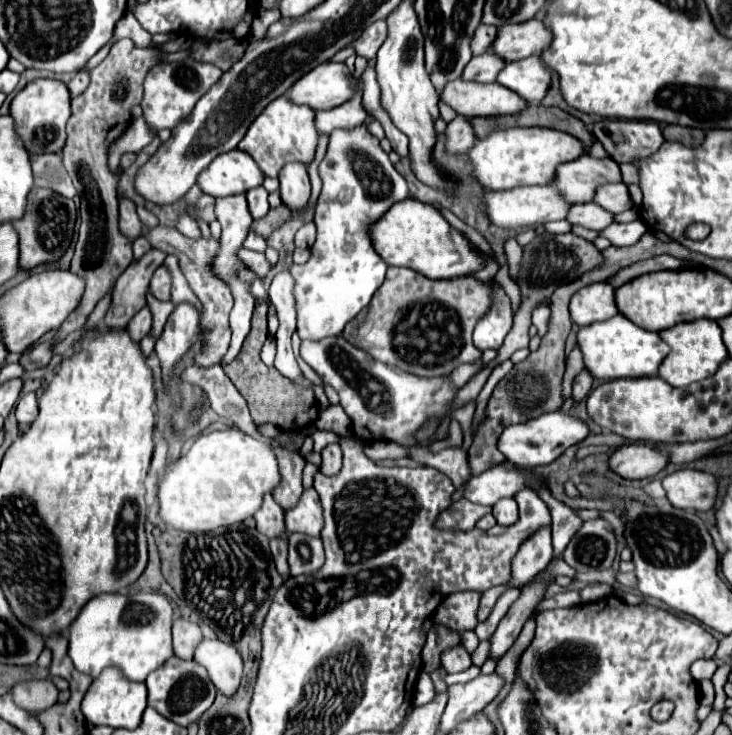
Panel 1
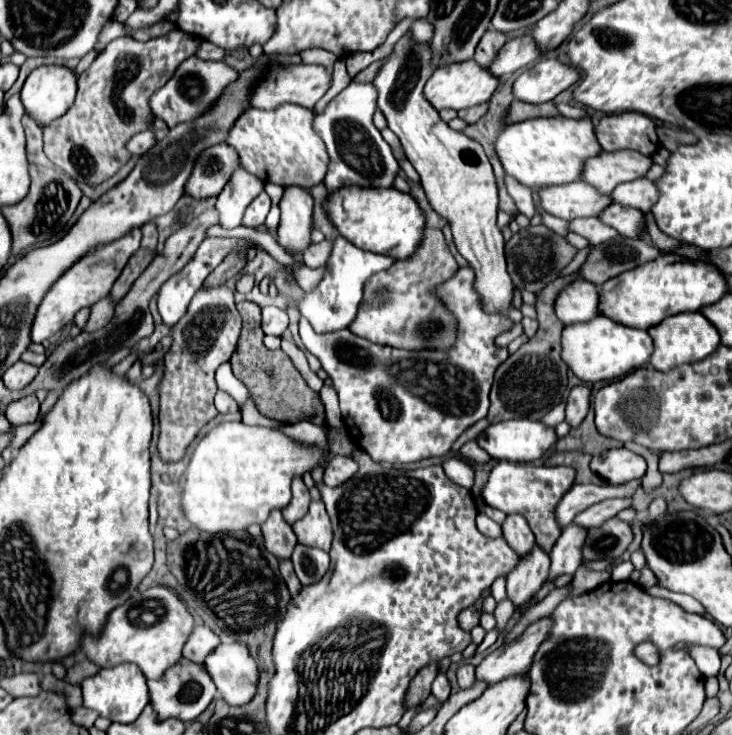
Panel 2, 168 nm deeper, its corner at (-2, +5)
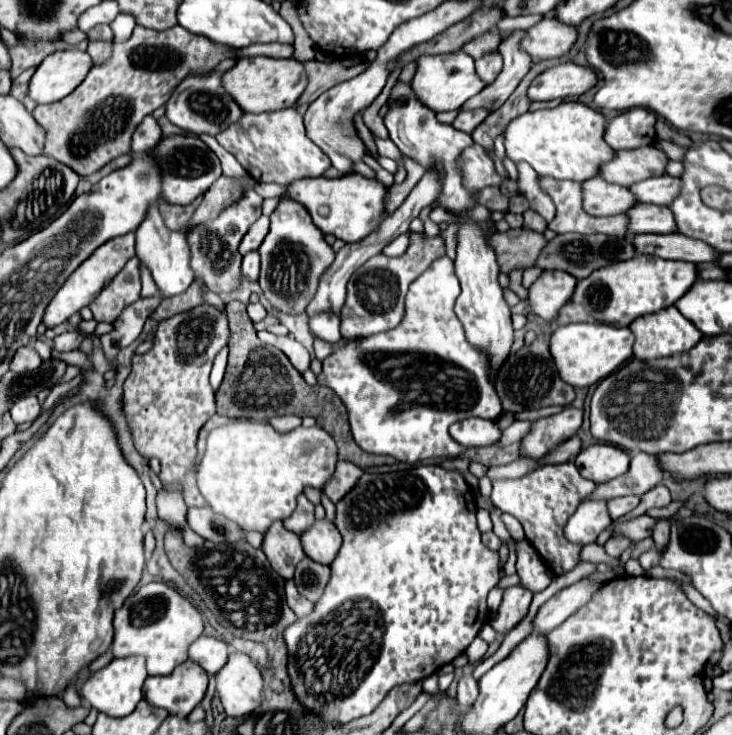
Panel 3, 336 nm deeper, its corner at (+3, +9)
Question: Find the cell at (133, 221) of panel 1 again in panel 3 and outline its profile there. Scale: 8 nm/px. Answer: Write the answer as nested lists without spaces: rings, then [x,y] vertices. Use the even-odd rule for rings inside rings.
[[[127,233],[127,235],[121,235],[121,237],[115,237],[107,243],[103,243],[99,249],[95,249],[91,253],[91,257],[87,257],[73,273],[71,277],[67,277],[67,281],[61,285],[61,289],[55,293],[55,297],[51,299],[51,303],[47,305],[45,309],[45,315],[43,315],[43,323],[47,329],[51,327],[57,327],[61,325],[63,321],[67,321],[73,313],[77,313],[79,309],[87,307],[99,293],[105,285],[111,283],[111,279],[123,269],[123,265],[135,257],[135,233]]]

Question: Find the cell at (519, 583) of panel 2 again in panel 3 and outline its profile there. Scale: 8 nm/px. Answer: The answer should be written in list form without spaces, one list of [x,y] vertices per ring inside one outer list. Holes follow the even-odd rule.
[[[521,583],[507,587],[503,593],[499,615],[497,615],[497,619],[491,621],[493,629],[501,631],[501,633],[511,631],[527,615],[531,599],[533,599],[533,593],[529,589],[523,589]]]

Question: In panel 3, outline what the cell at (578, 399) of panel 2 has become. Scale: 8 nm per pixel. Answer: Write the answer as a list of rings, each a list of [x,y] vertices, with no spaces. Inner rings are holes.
[[[565,407],[561,413],[537,419],[527,437],[523,437],[523,455],[539,459],[557,443],[573,437],[583,423],[583,409]]]

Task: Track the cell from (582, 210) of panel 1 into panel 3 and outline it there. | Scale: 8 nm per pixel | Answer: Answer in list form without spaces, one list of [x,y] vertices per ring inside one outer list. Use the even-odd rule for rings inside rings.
[[[635,203],[627,213],[629,225],[627,233],[629,235],[639,235],[639,233],[673,233],[675,229],[675,219],[669,207],[659,207],[659,205],[647,205],[647,203]]]

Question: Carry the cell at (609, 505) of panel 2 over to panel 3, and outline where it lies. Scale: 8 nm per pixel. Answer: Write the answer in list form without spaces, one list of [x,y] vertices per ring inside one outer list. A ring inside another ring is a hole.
[[[615,497],[607,501],[607,509],[609,509],[609,517],[613,521],[617,521],[619,517],[625,517],[627,513],[631,513],[639,503],[639,497]]]

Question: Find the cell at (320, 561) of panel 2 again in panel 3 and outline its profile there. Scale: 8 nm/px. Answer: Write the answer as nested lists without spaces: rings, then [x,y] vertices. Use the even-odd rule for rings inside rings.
[[[303,557],[303,561],[299,561],[299,565],[295,567],[295,585],[299,593],[309,601],[317,601],[321,597],[327,579],[329,579],[329,567],[311,561],[309,557]]]

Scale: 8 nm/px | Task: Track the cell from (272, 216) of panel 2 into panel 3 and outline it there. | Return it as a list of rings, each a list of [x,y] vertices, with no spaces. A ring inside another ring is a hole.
[[[261,215],[261,217],[251,225],[251,229],[247,231],[247,235],[243,237],[243,241],[241,241],[241,245],[239,245],[239,253],[245,255],[247,251],[257,249],[257,247],[263,243],[267,231],[269,231],[269,217],[267,217],[267,215]]]

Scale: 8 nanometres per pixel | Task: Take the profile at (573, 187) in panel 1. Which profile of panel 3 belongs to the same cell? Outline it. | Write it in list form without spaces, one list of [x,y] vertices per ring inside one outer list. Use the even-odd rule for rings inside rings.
[[[653,145],[631,149],[631,151],[617,151],[615,157],[599,167],[599,175],[609,183],[629,187],[637,181],[647,177],[663,175],[667,157]]]

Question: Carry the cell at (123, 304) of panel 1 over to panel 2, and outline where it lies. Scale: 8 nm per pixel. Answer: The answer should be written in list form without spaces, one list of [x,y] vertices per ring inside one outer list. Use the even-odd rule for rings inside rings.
[[[108,297],[104,301],[98,301],[92,307],[92,313],[90,313],[90,319],[84,325],[84,331],[86,333],[94,333],[94,331],[102,329],[112,319],[112,313],[114,313],[114,303]]]

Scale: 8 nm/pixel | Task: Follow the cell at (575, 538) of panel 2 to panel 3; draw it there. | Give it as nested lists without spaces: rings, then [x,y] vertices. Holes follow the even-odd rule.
[[[587,501],[577,507],[565,525],[565,537],[577,545],[595,543],[597,535],[611,525],[607,515],[607,501]]]

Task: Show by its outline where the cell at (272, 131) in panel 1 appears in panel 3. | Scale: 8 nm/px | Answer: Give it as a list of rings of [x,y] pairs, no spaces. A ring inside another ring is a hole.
[[[295,107],[269,113],[243,113],[235,125],[223,129],[215,135],[215,139],[231,155],[235,155],[255,181],[291,185],[297,179],[319,177],[331,167],[329,157],[305,135],[303,117]]]

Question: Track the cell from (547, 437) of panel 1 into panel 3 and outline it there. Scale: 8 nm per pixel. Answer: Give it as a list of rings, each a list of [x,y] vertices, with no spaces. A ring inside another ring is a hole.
[[[471,417],[451,425],[449,433],[463,447],[489,447],[501,441],[503,429],[495,421]]]

